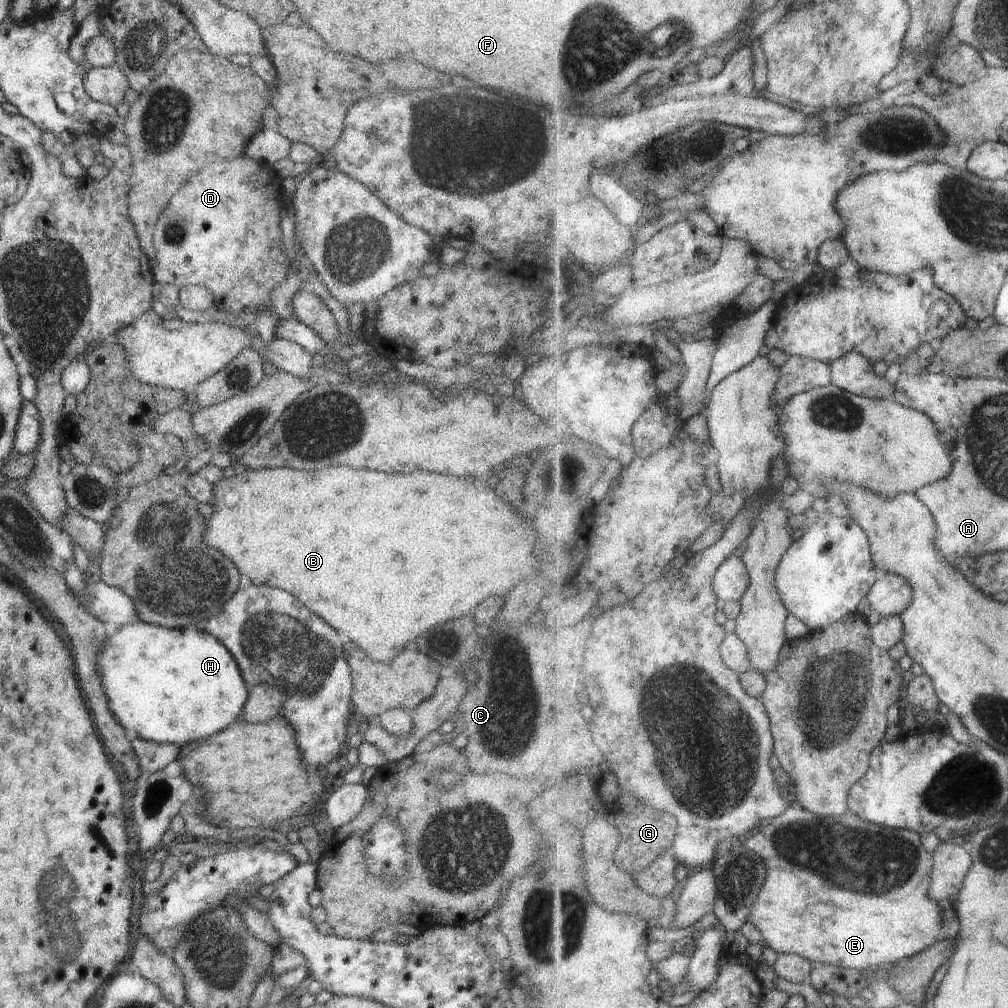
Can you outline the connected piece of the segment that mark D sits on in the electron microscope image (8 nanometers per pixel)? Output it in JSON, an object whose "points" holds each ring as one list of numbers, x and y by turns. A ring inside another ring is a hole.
{"points":[[245,154,242,157,215,162,204,166,198,174,195,174,183,187,171,196,167,207,160,213,153,230,153,245,156,251,157,265,151,269,155,283,168,283,176,289,186,285,202,285,213,294,214,307,238,315,247,324,254,324,257,312,260,309,271,310,271,290,281,285,288,274,290,264,283,254,282,238,280,236,280,200,272,198,268,194,270,180,266,180,266,170,270,168,268,163,257,163,248,159]]}

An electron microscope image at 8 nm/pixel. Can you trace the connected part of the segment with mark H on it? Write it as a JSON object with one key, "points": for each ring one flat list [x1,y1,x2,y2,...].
{"points":[[140,620,109,628,109,633,97,652,96,662,108,708,117,722,124,730,134,731,138,738,153,743,175,744,181,748,222,732,234,721,241,720,241,710,248,698,248,686,234,657,205,630,168,630,162,626,144,624]]}

